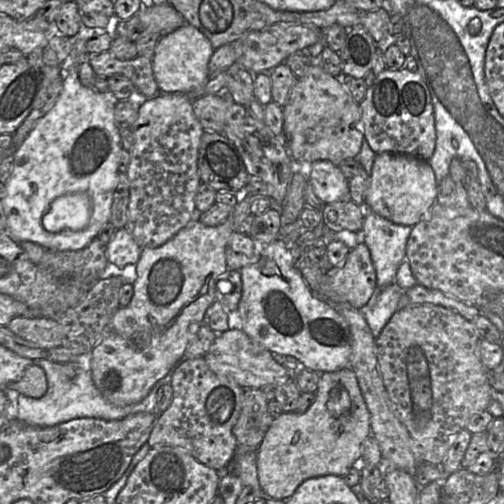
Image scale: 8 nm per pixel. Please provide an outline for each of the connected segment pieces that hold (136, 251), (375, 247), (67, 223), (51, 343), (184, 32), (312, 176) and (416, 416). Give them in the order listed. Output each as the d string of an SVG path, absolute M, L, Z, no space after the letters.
M125 227L117 229L105 247L109 265L119 269L127 264L136 264L140 258L141 250L142 248Z
M364 207L362 229L354 233L361 236L370 251L378 289L396 282L399 265L406 258L406 244L412 227L393 223Z
M84 193L57 197L42 217L42 226L50 233L80 231L87 227L92 213L89 197Z
M15 317L6 327L15 335L44 350L59 347L63 341L62 326L51 318Z
M188 23L161 36L151 58L154 78L160 92L191 94L202 90L209 78L208 63L214 50L209 39Z
M318 160L309 167L309 184L324 203L351 200L348 180L338 165Z
M431 303L397 309L375 339L375 353L382 382L396 416L411 437L417 463L440 466L457 434L474 414L487 411L492 401L490 372L479 357L480 337L475 325L444 306Z

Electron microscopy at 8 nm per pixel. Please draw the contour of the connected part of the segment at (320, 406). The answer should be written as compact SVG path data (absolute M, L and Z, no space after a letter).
M350 367L320 373L315 395L315 401L304 413L281 413L273 419L257 449L258 480L266 498L288 500L305 480L326 475L343 477L360 463L362 445L371 434L371 427L356 375Z

